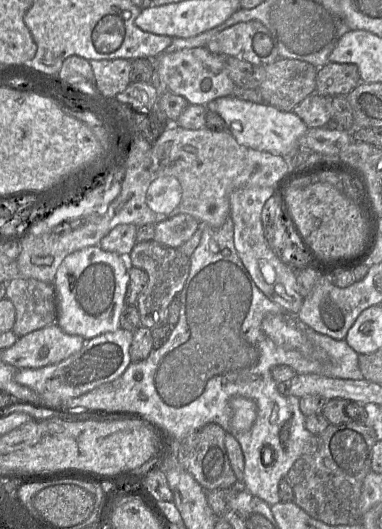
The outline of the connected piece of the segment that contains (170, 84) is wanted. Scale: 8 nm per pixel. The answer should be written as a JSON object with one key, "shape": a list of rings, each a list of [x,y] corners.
{"shape":[[[206,47],[162,53],[153,60],[160,81],[160,95],[168,91],[183,97],[189,105],[207,105],[215,99],[232,95],[233,81],[228,76],[220,57],[209,52]]]}

